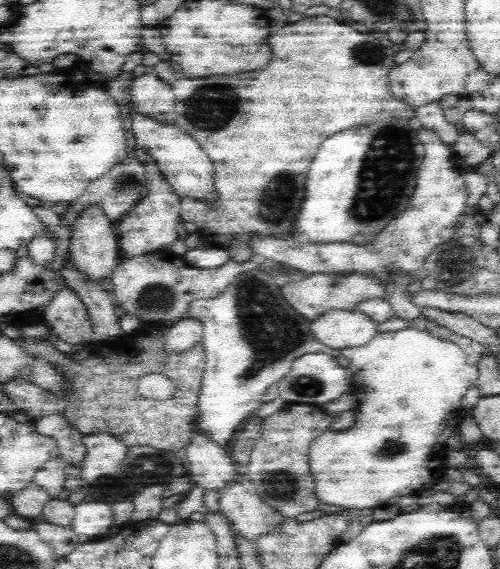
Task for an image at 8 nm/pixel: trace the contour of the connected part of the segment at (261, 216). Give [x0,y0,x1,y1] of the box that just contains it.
[171,17,415,247]

